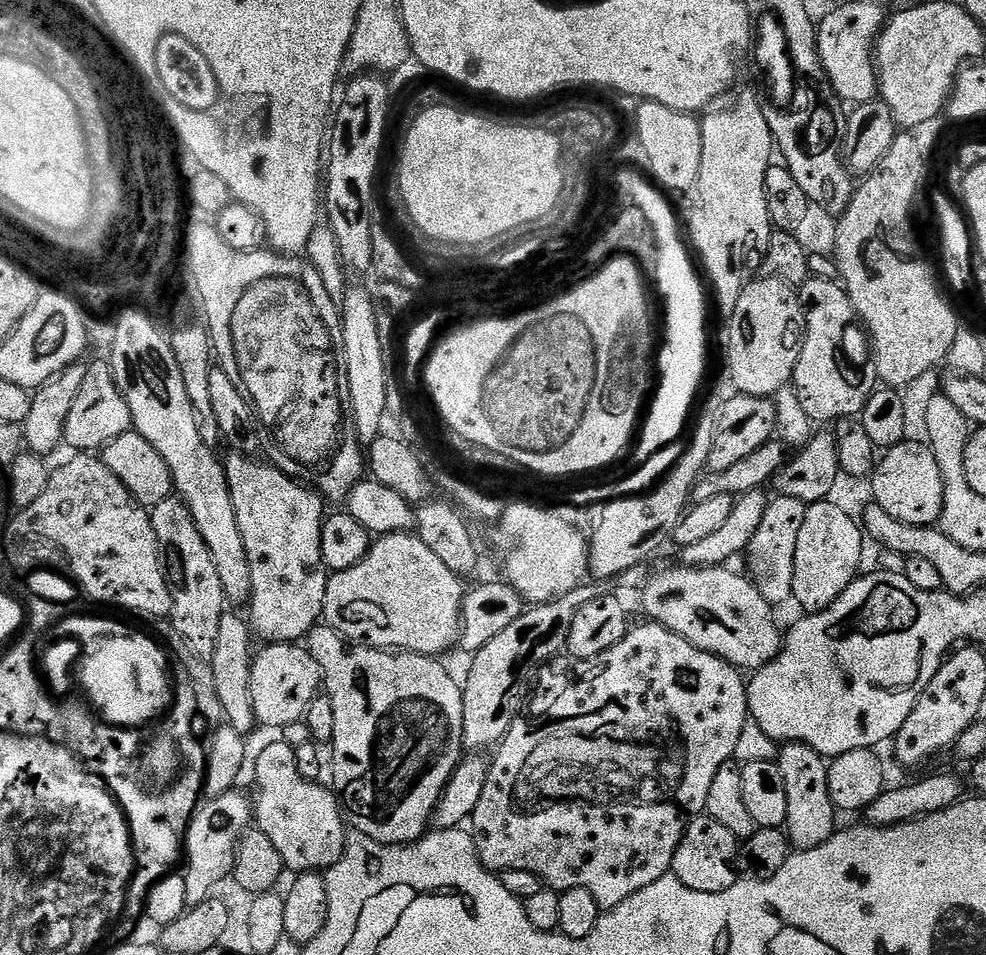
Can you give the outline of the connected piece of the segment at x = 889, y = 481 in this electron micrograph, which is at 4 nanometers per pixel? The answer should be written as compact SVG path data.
M913 438L905 439L903 444L896 444L887 449L879 457L878 463L870 477L873 488L873 501L886 510L896 520L901 520L914 526L932 526L939 521L944 509L944 479L942 470L938 470L938 462L934 462L934 454L928 449L927 443L920 444Z

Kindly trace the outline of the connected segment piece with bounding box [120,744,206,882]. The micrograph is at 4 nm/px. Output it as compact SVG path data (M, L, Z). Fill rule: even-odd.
M178 744L178 752L184 760L188 759L188 769L184 773L181 771L167 786L156 786L156 794L154 786L124 788L124 792L120 792L120 797L124 796L124 803L120 807L124 810L136 853L134 874L148 874L148 878L153 882L154 872L158 874L158 879L162 880L175 869L172 867L176 863L181 863L188 824L192 821L205 791L205 745L196 748L196 744Z

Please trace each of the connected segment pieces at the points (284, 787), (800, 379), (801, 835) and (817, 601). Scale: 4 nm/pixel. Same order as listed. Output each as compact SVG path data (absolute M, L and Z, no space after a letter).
M276 738L256 756L256 796L254 795L254 824L270 842L282 858L289 873L301 872L323 873L332 868L344 856L344 847L348 845L349 829L346 827L346 816L342 811L341 801L331 787L323 788L323 783L302 778L298 770L296 750L283 738Z
M812 276L798 291L800 304L804 307L804 345L800 347L791 385L797 392L799 405L813 422L839 422L859 417L868 404L874 385L866 377L851 372L844 361L844 335L854 321L848 289L836 280Z
M785 743L781 747L778 763L782 770L782 778L786 778L786 806L788 822L786 835L793 849L806 852L826 843L837 831L836 816L838 810L830 798L828 785L828 764L825 757L820 756L805 744Z
M828 499L808 505L794 556L792 600L800 603L808 614L830 607L852 585L861 571L864 544L866 536L856 518L838 510Z

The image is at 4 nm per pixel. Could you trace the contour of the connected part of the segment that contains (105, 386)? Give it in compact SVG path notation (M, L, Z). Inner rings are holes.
M107 359L88 364L86 382L82 382L82 390L78 390L78 398L74 398L74 406L70 410L70 418L66 418L64 444L76 449L80 454L92 454L103 450L114 438L126 434L132 428L130 406L126 406L126 398L116 385L112 373L112 365Z

